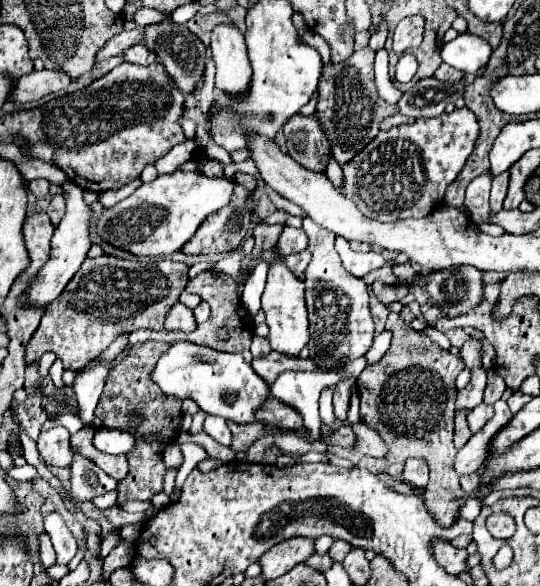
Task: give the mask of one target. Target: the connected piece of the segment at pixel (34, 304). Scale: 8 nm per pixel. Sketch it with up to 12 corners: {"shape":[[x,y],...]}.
{"shape":[[63,183],[67,215],[49,261],[25,289],[25,309],[49,307],[85,261],[91,209]]}

